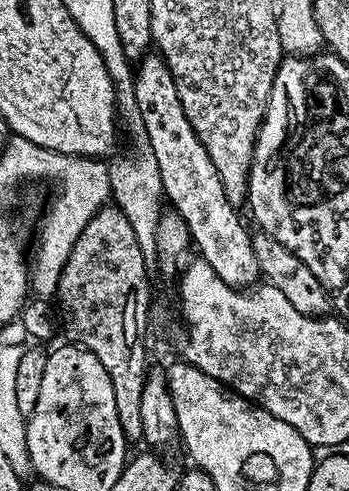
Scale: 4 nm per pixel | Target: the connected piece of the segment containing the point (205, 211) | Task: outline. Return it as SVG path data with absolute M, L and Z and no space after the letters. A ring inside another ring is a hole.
M144 57L138 63L134 75L135 95L149 144L157 158L157 167L160 168L166 201L171 201L170 209L179 214L181 220L185 220L194 249L199 249L198 257L207 262L209 268L213 268L213 272L225 280L225 284L250 287L261 278L251 244L252 233L239 223L239 212L227 199L213 160L209 160L209 154L197 132L193 132L193 124L189 124L189 116L185 116L185 108L178 99L175 78L167 63L162 57L151 57Z

